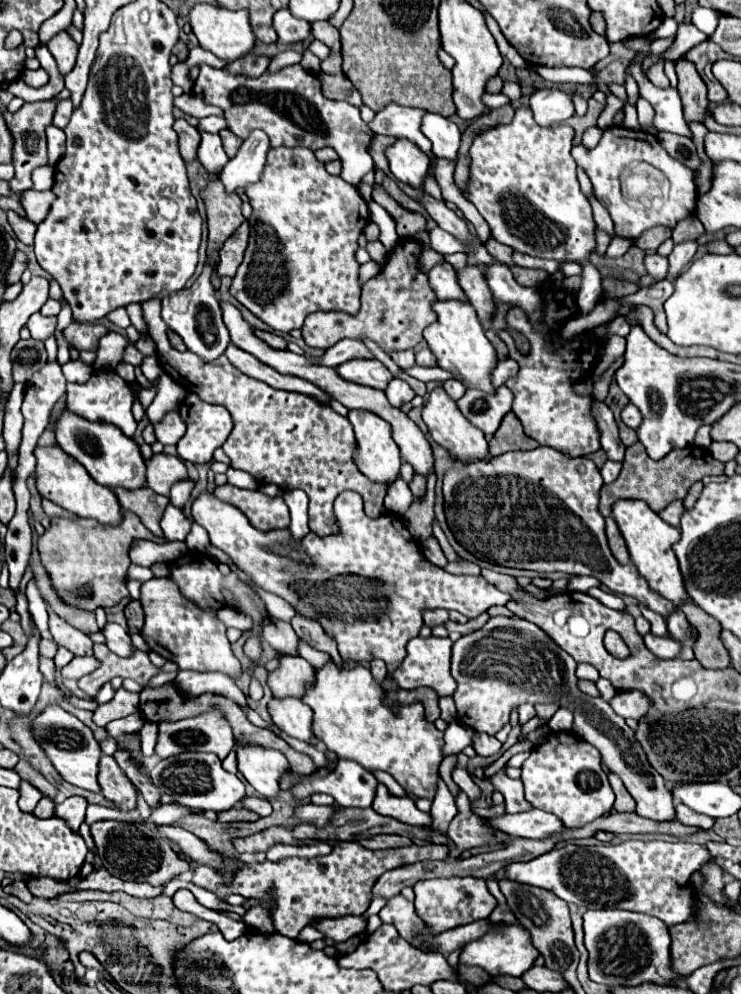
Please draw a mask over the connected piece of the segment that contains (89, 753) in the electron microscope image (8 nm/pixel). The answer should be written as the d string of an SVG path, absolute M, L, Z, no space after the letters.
M49 706L45 708L35 720L35 738L51 758L53 766L57 772L69 782L79 788L99 792L99 782L97 782L97 772L99 772L99 758L101 758L101 748L99 742L93 738L93 732L89 726L85 726L79 718L73 714L65 712L61 706Z

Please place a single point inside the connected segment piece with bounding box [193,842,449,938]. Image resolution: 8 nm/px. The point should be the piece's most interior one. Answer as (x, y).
(338, 884)

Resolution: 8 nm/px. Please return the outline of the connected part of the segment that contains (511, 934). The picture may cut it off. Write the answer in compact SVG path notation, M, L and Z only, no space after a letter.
M507 924L503 930L499 930L491 936L487 934L483 940L463 946L461 954L459 954L459 962L465 966L479 966L485 972L489 972L491 978L503 975L521 977L532 967L538 955L539 951L533 946L529 932L521 926Z

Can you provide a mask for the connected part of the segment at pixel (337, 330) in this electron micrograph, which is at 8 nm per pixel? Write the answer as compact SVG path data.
M401 238L389 252L381 272L363 284L359 314L351 316L341 312L315 312L301 328L303 340L313 348L323 350L331 348L343 338L369 338L377 342L387 354L415 348L423 340L423 330L435 322L435 310L431 308L431 302L437 300L435 292L431 292L431 284L427 284L427 274L419 268L421 252L423 246L415 238Z

